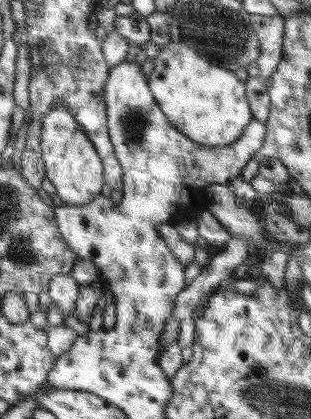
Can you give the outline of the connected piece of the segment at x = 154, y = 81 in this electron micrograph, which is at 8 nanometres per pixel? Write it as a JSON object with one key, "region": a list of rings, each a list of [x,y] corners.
{"region":[[[182,42],[170,43],[161,47],[153,59],[153,72],[147,78],[147,85],[158,103],[163,115],[181,134],[205,146],[227,146],[236,141],[249,124],[252,116],[247,101],[245,85],[237,78],[234,69],[227,70],[221,66],[211,65],[207,58],[200,56]]]}

